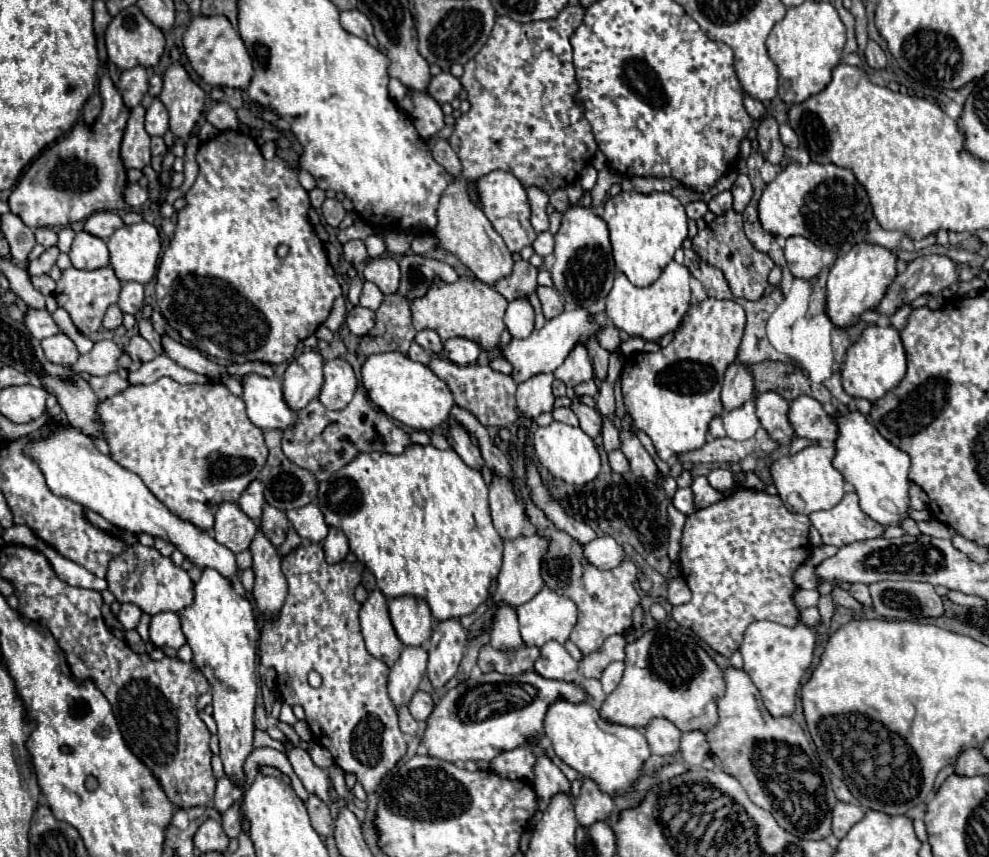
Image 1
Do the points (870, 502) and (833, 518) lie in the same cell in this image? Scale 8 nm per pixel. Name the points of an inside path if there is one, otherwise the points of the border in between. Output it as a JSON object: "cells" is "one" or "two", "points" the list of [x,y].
{"cells":"two","points":[[855,491],[858,494],[859,506],[862,508],[862,511],[872,517],[874,521],[886,527]]}

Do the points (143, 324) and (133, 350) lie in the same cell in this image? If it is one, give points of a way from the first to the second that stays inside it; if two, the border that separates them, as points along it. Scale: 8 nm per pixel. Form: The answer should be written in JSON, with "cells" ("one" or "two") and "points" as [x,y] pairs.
{"cells":"two","points":[[137,332],[142,337],[144,337],[144,339],[146,339],[148,343],[150,343],[150,345],[154,348],[154,351],[157,354]]}

